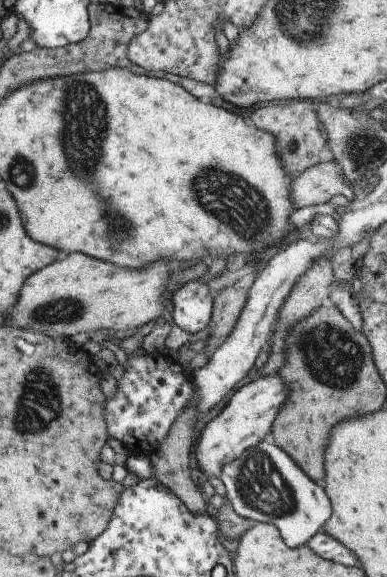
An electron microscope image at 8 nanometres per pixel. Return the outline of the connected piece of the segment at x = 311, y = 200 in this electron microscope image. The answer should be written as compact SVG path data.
M319 161L293 178L290 199L294 208L323 204L335 194L343 194L349 201L355 198L342 171L334 161Z

